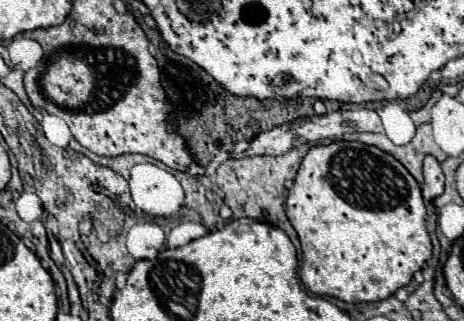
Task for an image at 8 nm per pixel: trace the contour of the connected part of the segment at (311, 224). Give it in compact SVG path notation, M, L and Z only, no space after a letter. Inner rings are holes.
M335 141L331 145L323 145L323 147L311 147L309 153L303 157L301 161L301 167L297 171L297 177L293 181L293 187L289 189L289 195L287 195L287 217L293 225L293 229L297 231L299 235L299 241L301 241L301 251L303 251L303 265L301 265L301 283L315 295L329 295L329 297L337 297L341 301L347 301L347 303L371 303L371 301L383 301L387 297L391 297L399 287L405 287L411 279L413 279L413 273L423 269L423 265L431 259L431 239L429 239L429 233L425 229L425 207L423 207L423 197L421 197L421 187L419 183L415 181L415 177L389 153L377 149L377 147L371 147L371 145L365 145L365 143L359 143L359 141Z

